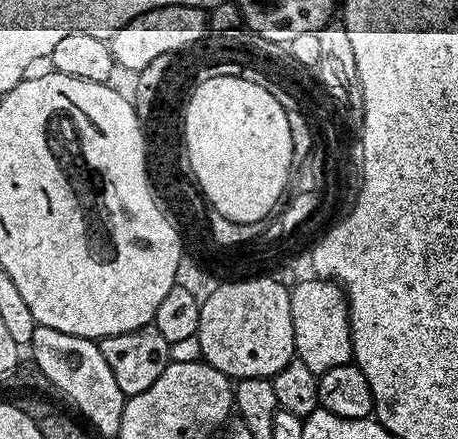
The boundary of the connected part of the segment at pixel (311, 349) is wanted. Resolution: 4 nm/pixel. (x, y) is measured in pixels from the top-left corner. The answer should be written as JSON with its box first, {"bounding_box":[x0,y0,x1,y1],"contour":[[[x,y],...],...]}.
{"bounding_box":[290,277,354,375],"contour":[[[317,277],[303,278],[290,292],[292,332],[295,333],[294,353],[314,375],[351,362],[354,342],[350,336],[350,304],[346,292],[337,282]]]}

